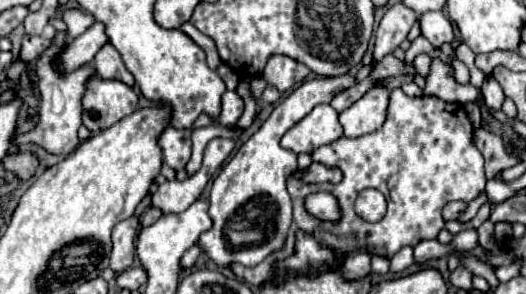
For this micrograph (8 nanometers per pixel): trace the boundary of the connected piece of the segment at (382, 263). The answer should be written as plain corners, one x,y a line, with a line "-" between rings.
375,254
375,256
371,258
371,270
373,270
375,274
385,274
385,272
389,272
389,262
391,262
391,258
381,256
381,254

